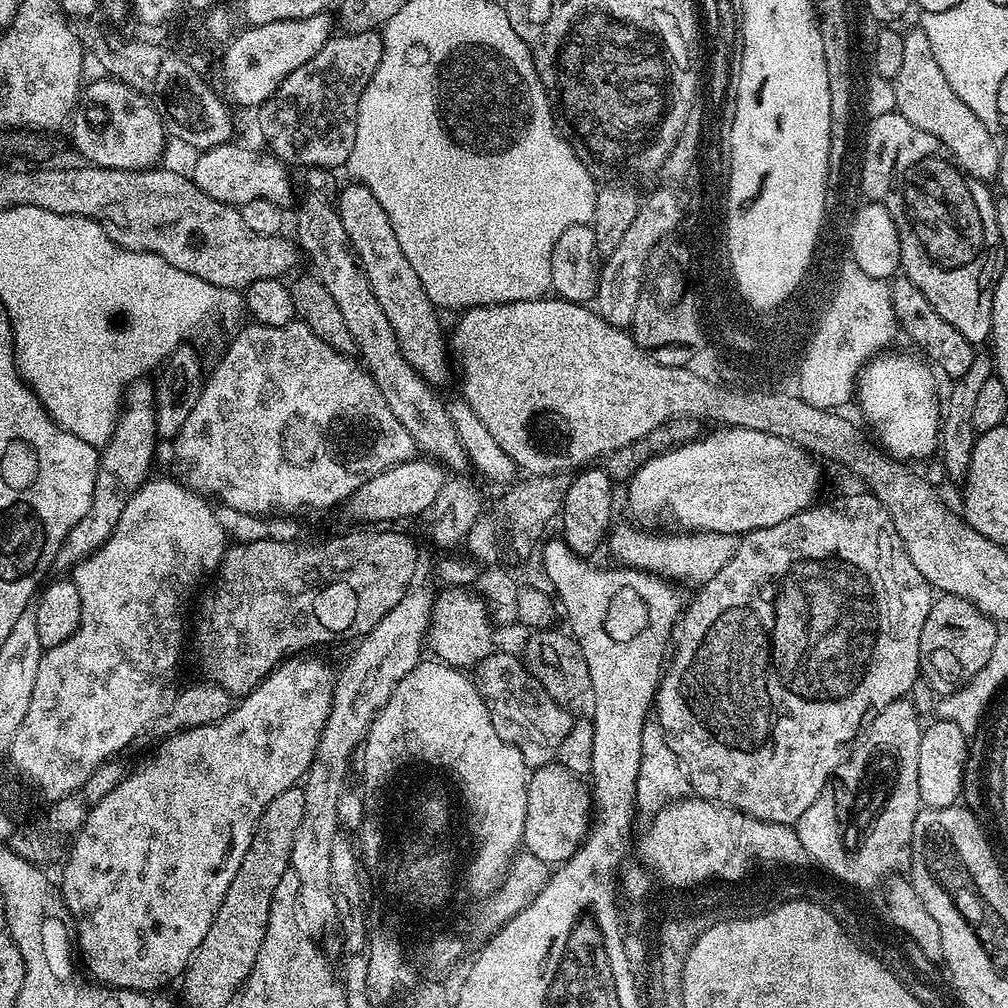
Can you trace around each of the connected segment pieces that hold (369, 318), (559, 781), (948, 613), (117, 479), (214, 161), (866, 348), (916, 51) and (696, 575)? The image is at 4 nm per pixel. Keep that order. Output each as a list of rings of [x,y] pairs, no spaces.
[[[308,194],[305,197],[304,205],[296,216],[295,239],[298,241],[299,251],[312,263],[311,271],[316,279],[322,282],[322,286],[326,286],[326,290],[330,290],[330,298],[334,298],[342,318],[345,319],[346,330],[350,330],[355,351],[360,351],[359,359],[363,367],[372,375],[378,390],[382,390],[386,406],[390,406],[394,418],[402,422],[402,427],[406,429],[406,434],[410,434],[417,449],[425,457],[439,462],[445,469],[453,468],[456,471],[453,473],[463,473],[460,471],[469,467],[470,459],[458,438],[458,430],[454,430],[454,424],[446,414],[444,400],[436,397],[432,393],[435,392],[433,385],[421,378],[406,362],[398,346],[394,326],[390,326],[390,318],[386,318],[382,306],[378,306],[378,298],[374,298],[374,290],[370,290],[370,282],[366,282],[366,274],[356,251],[348,241],[348,235],[340,221],[340,213],[321,196]]]
[[[558,762],[543,764],[528,778],[523,847],[543,864],[565,864],[584,843],[584,838],[590,831],[592,811],[590,788],[581,777],[567,772]]]
[[[945,594],[933,599],[920,639],[920,671],[923,679],[928,679],[940,694],[959,688],[978,670],[982,670],[982,666],[986,666],[997,635],[997,621],[980,612],[968,600]]]
[[[137,382],[128,387],[124,394],[124,407],[120,413],[120,421],[112,435],[112,441],[99,453],[100,467],[96,470],[94,498],[90,502],[90,510],[86,518],[66,534],[66,542],[56,555],[55,567],[75,569],[88,556],[93,556],[114,534],[118,526],[118,518],[126,510],[130,498],[143,487],[149,479],[148,471],[152,468],[152,459],[156,456],[156,388],[148,382]]]
[[[237,142],[218,145],[201,151],[192,164],[190,179],[210,198],[223,204],[239,206],[246,202],[265,200],[281,210],[288,210],[292,204],[292,176],[289,165],[271,154],[259,156],[252,148],[243,148]]]
[[[862,269],[846,271],[840,296],[824,319],[808,351],[808,360],[804,362],[803,380],[800,381],[804,397],[812,404],[827,405],[831,410],[843,409],[843,404],[854,400],[861,368],[885,351],[895,336],[898,336],[898,325],[889,281],[870,278]]]
[[[923,27],[905,31],[903,37],[902,67],[894,72],[895,111],[906,118],[906,122],[918,126],[918,130],[934,134],[963,172],[976,180],[995,181],[1000,175],[1001,145],[996,144],[992,137],[993,129],[987,128],[974,110],[954,94],[954,86],[946,82],[946,74],[942,74],[942,66],[938,66],[934,50],[930,50],[930,38],[926,38]]]
[[[616,526],[611,529],[606,548],[612,551],[612,556],[616,559],[613,561],[625,568],[651,572],[653,576],[661,576],[663,580],[675,582],[677,585],[699,586],[714,578],[714,574],[718,574],[718,570],[722,570],[722,566],[730,562],[738,543],[737,537],[717,532],[685,531],[683,534],[676,534],[680,536],[651,536],[648,533],[651,531],[632,528]]]

